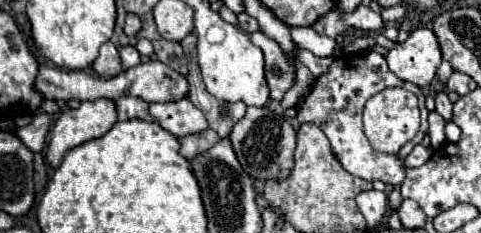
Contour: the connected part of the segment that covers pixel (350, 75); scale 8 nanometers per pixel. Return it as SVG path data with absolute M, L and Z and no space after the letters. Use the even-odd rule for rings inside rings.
M375 50L365 56L339 56L339 58L335 58L333 64L329 66L329 70L315 80L315 86L303 98L303 102L297 104L297 120L301 124L313 122L325 132L325 136L329 138L329 142L333 146L337 160L341 162L341 166L349 174L363 178L363 180L381 180L391 186L401 186L401 182L405 180L405 158L415 148L415 144L419 144L421 138L427 134L427 116L429 116L429 112L425 108L425 96L423 96L421 88L415 84L409 86L407 82L393 76L393 72L389 72L389 68L385 64L385 58L381 54L377 54ZM389 86L411 88L411 92L419 98L419 110L421 110L421 130L417 132L417 136L411 142L407 142L401 148L401 154L397 154L397 156L375 152L367 144L367 136L363 134L363 120L361 120L365 102Z

